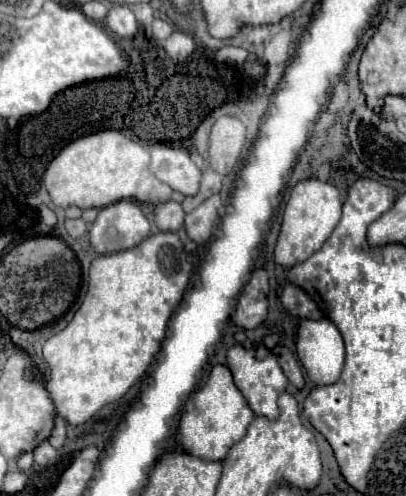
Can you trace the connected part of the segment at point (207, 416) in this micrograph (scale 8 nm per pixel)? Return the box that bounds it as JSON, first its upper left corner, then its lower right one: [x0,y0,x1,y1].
[178,365,254,461]

